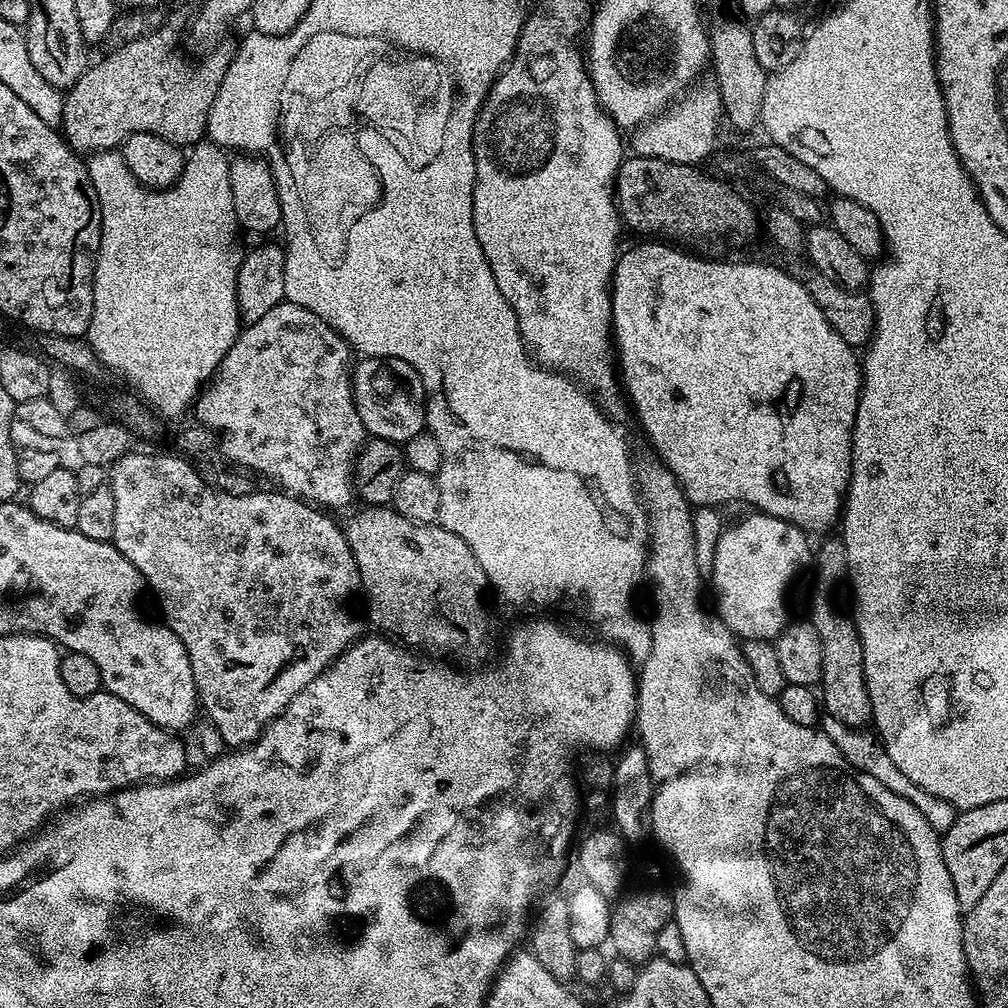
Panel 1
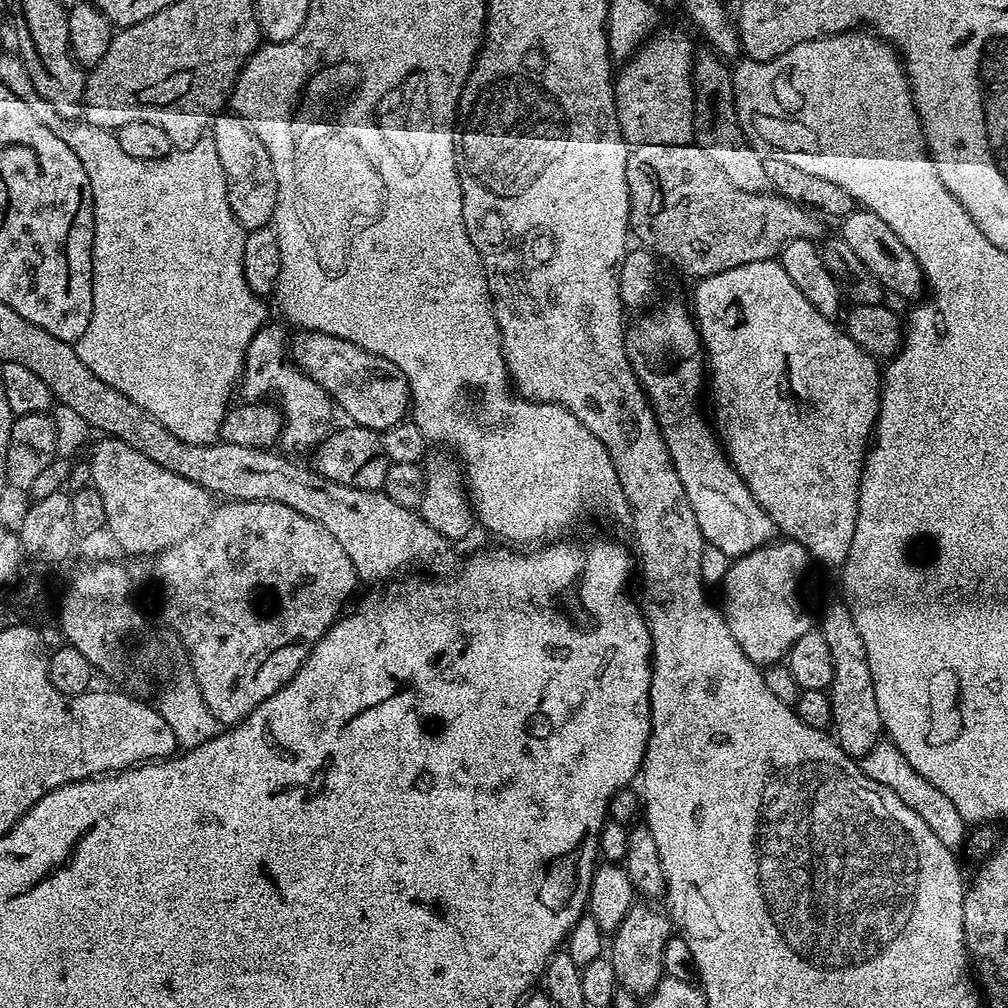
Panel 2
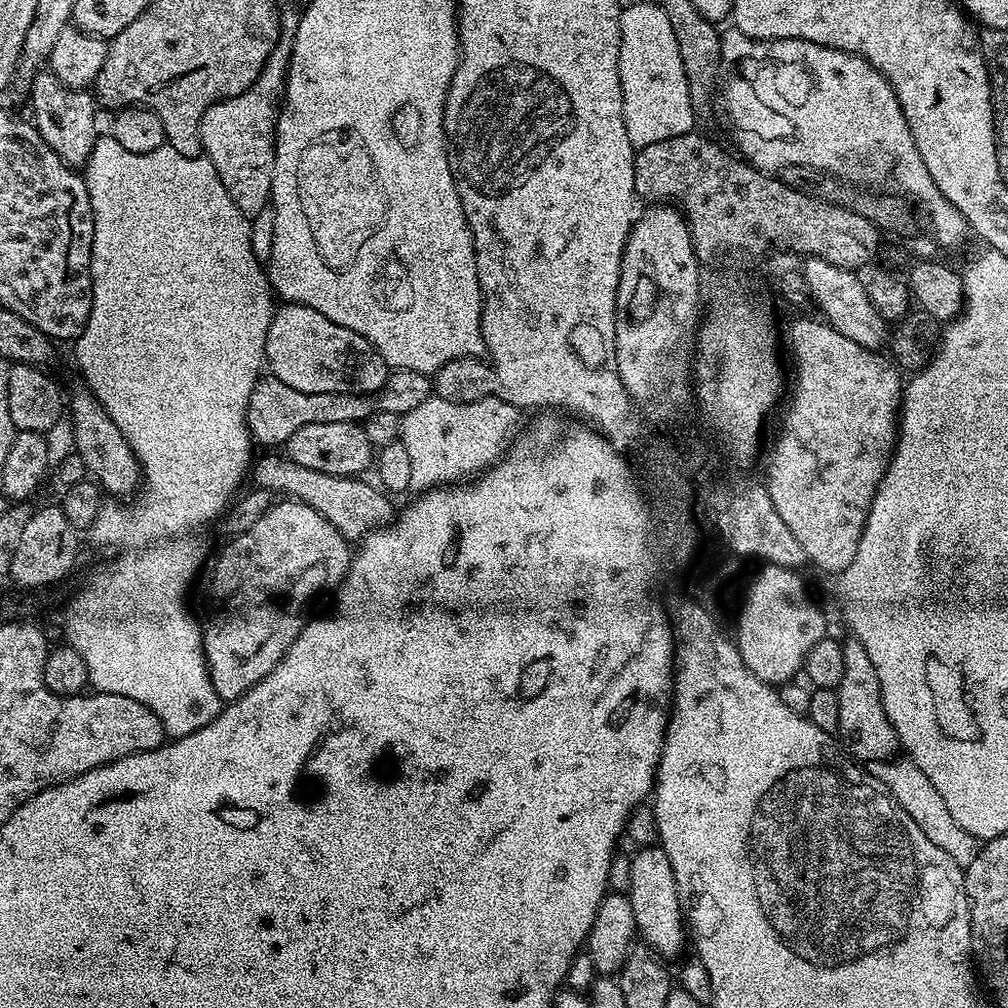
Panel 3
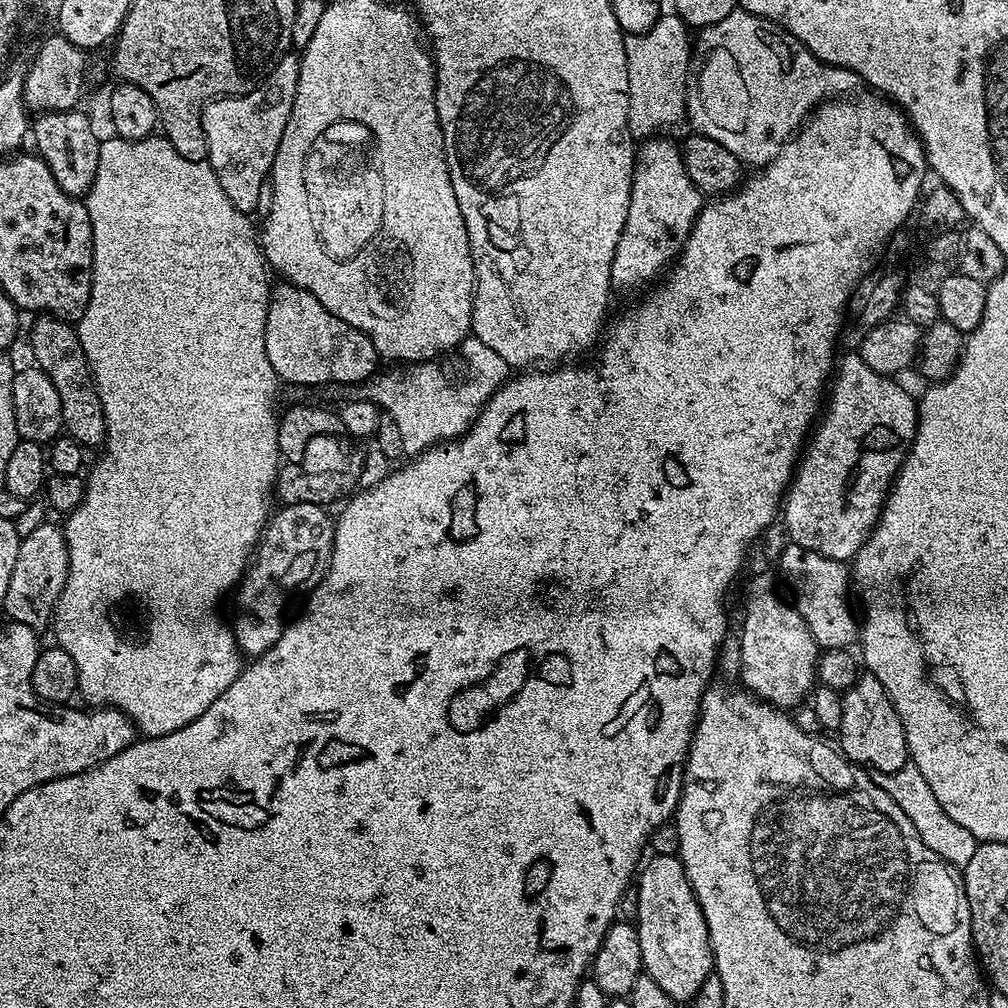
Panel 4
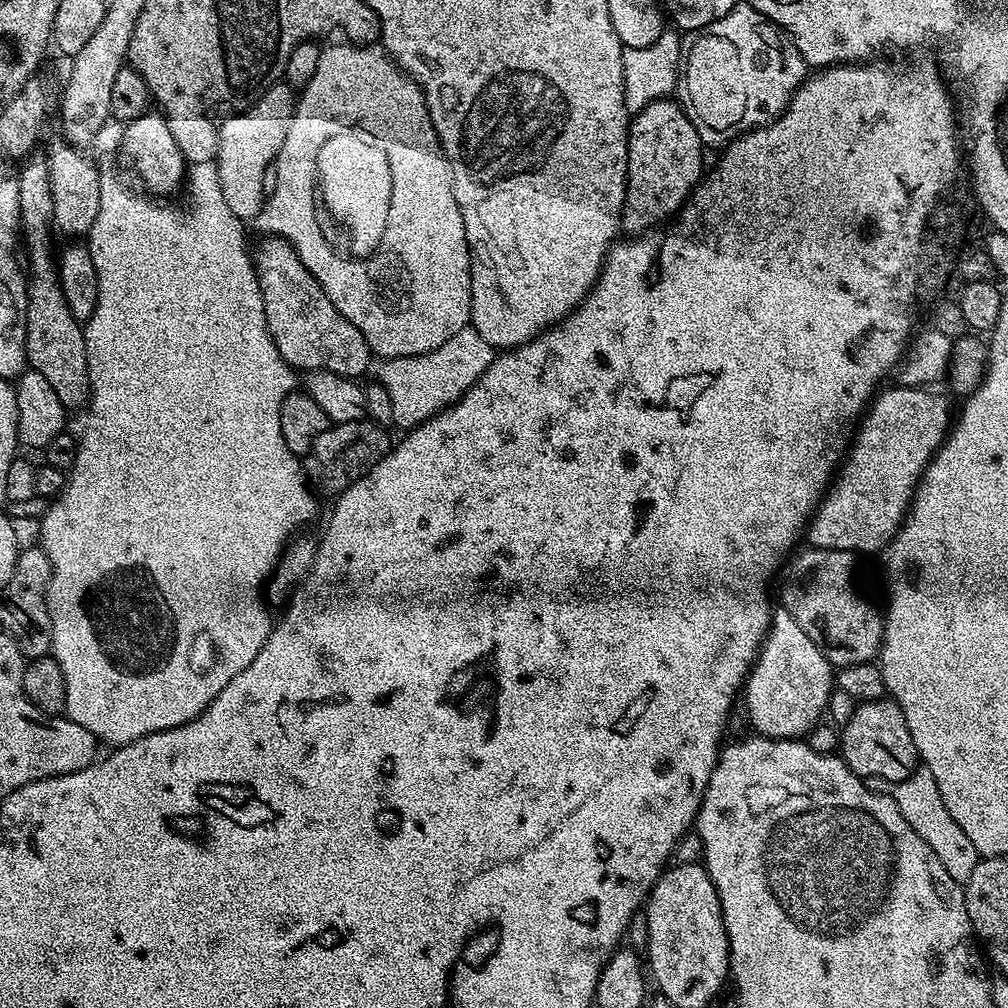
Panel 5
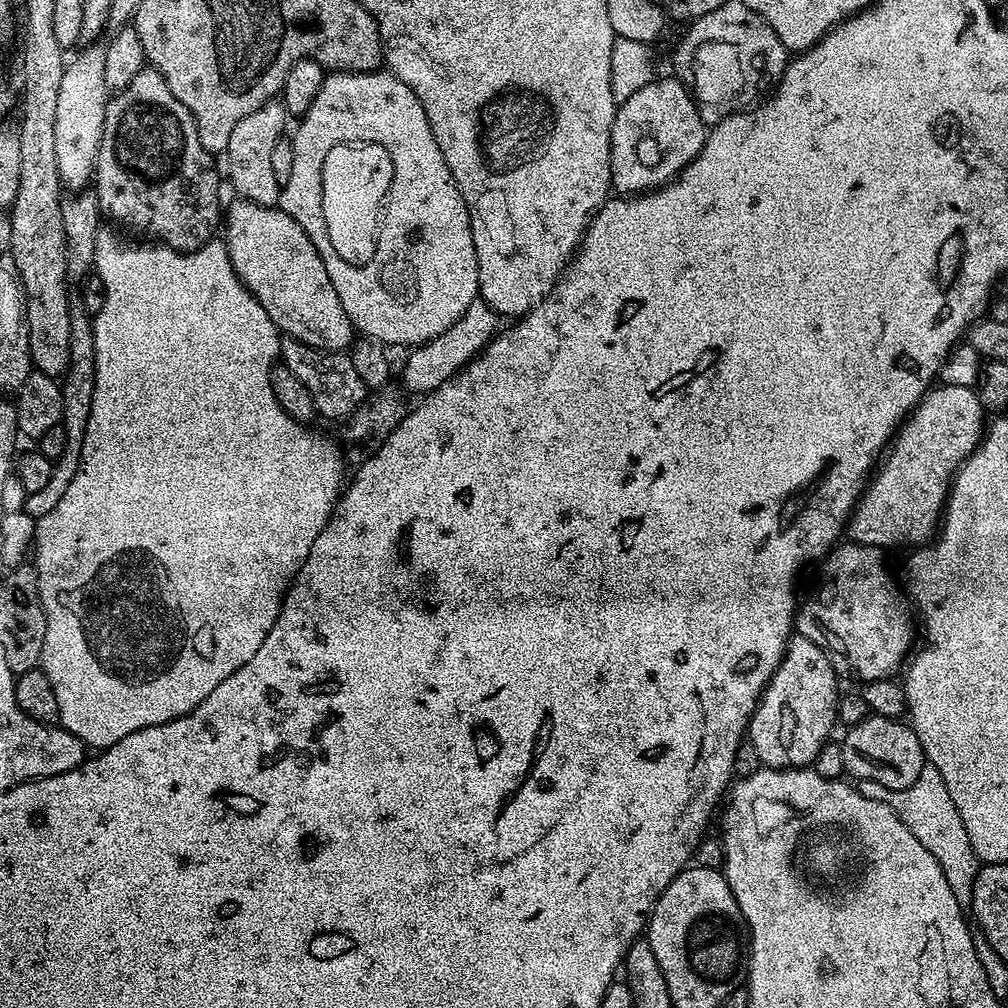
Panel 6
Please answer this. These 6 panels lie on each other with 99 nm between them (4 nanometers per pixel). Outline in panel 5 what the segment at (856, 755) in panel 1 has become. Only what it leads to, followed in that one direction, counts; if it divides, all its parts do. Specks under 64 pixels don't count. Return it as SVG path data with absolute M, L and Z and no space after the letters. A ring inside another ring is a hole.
M918 766L906 778L902 778L898 783L891 785L890 795L892 801L898 806L902 818L910 822L910 830L938 854L938 862L946 866L950 878L954 878L962 886L974 874L974 866L982 859L980 853L974 850L974 842L966 838L966 833L962 831L962 826L950 818L950 810L946 810L946 802L942 802L942 794L938 791L938 782L934 782L934 774L923 766Z

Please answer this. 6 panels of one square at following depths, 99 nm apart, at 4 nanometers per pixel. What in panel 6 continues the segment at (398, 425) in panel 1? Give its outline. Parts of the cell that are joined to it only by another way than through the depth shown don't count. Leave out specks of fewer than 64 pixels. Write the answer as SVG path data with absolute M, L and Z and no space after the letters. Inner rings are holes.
M239 198L233 201L226 208L226 227L222 239L228 246L236 277L247 286L262 310L270 314L270 322L274 322L276 329L287 339L297 340L323 352L344 352L353 343L354 329L346 310L342 310L342 302L338 302L338 290L334 290L334 282L330 282L330 274L326 274L326 266L318 250L302 226L298 226L298 222L294 222L294 218L290 218L290 214L286 214L279 206L255 204Z

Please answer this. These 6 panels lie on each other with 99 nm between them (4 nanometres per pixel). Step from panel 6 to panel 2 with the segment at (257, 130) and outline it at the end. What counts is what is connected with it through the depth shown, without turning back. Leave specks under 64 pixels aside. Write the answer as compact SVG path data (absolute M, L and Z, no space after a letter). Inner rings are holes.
M220 114L210 125L214 146L218 146L218 162L222 162L222 174L226 174L226 194L230 198L230 210L245 230L266 227L273 223L278 198L278 182L270 154L266 146L254 134L254 130L240 116Z

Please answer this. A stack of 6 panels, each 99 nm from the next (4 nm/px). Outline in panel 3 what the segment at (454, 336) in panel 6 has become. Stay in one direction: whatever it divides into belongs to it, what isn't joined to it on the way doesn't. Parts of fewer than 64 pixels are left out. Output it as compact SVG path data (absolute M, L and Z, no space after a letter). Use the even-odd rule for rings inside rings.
M494 395L481 396L465 404L431 396L401 417L400 443L406 446L406 454L410 459L410 490L422 494L435 487L452 486L492 467L503 457L507 445L525 433L526 416L525 409L503 402Z

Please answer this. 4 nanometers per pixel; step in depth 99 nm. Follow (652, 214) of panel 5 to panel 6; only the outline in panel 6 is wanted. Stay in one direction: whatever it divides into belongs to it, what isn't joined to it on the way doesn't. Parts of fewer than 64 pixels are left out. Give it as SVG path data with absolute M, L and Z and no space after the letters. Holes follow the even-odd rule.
M675 75L662 76L652 79L646 86L642 86L642 90L630 94L630 98L626 98L626 102L619 104L616 109L614 126L610 130L610 174L613 189L617 193L643 194L671 184L687 164L698 158L708 137L706 121L700 115L700 108L688 91L688 85Z

